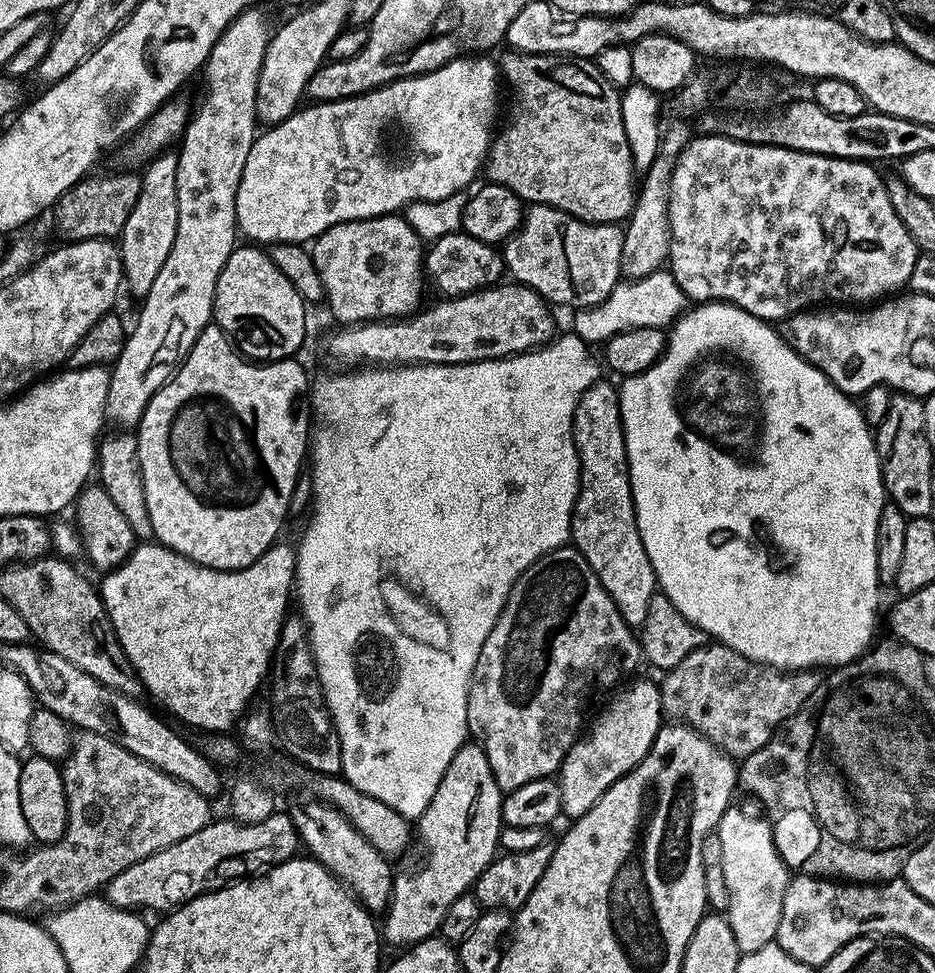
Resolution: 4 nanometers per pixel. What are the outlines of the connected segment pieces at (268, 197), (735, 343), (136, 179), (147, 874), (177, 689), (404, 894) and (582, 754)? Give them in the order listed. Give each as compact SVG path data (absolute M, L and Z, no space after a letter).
M469 54L467 56L460 57L459 60L452 60L446 66L442 66L433 72L423 72L421 76L408 76L405 80L395 80L389 84L382 85L380 88L375 88L372 92L364 92L360 96L351 96L345 100L335 100L334 102L326 102L325 104L312 104L311 106L304 106L293 112L292 115L287 116L281 124L273 124L267 130L264 130L268 132L261 131L259 135L257 135L256 141L252 143L252 149L246 158L246 170L242 170L242 182L238 186L238 194L236 195L237 229L239 229L243 235L245 232L245 234L252 239L249 241L255 242L260 246L272 246L276 243L294 243L303 245L305 242L315 240L316 237L321 236L326 230L330 230L335 224L341 224L342 222L354 222L355 220L369 220L375 216L391 216L399 213L401 210L406 209L409 204L438 203L440 200L451 198L451 196L456 193L463 193L466 189L464 187L466 187L467 184L479 174L479 172L481 175L482 169L485 167L486 161L489 159L490 145L494 139L492 133L492 119L496 116L496 99L500 96L500 88L502 89L502 76L498 71L497 61L495 59L493 61L487 60L488 58L489 57L484 54Z
M700 302L695 306L689 307L681 315L675 324L671 325L670 331L666 336L664 353L660 359L655 360L650 368L640 372L636 376L623 377L619 385L620 393L620 418L624 426L624 441L628 451L628 473L632 483L632 497L636 503L636 521L642 542L646 546L646 554L654 566L656 583L661 593L665 592L667 603L673 604L691 624L701 628L705 637L713 641L730 646L738 654L750 658L756 664L763 664L765 668L774 668L781 672L802 672L805 670L816 670L824 667L836 668L839 664L851 665L860 660L873 647L874 639L872 635L876 632L876 592L875 588L881 587L880 575L876 569L876 527L880 521L882 510L886 507L886 493L884 490L884 479L880 473L880 459L876 453L876 441L873 429L864 421L863 411L858 407L857 401L853 397L847 396L842 390L838 390L818 370L809 360L804 360L794 351L787 340L779 331L776 332L771 323L767 320L760 320L754 314L742 310L733 304L723 302Z
M132 170L123 171L112 172L109 176L89 175L57 198L50 216L56 219L65 241L107 240L119 237L140 193L140 176Z
M283 810L274 811L270 814L270 818L262 818L260 822L253 824L242 824L231 818L213 819L206 826L202 826L198 834L190 834L190 838L182 838L182 842L174 842L174 846L150 854L150 858L142 858L142 862L134 862L134 866L122 870L122 874L118 874L107 884L106 899L115 908L129 910L149 908L152 912L167 914L204 892L215 892L217 888L222 888L226 884L251 878L259 873L267 872L276 864L286 862L290 859L288 839L293 839L293 836L294 829L290 823L289 813Z
M159 542L151 543L137 543L129 554L128 559L123 564L115 565L109 571L112 573L105 578L104 585L102 583L99 585L98 595L102 601L103 611L106 613L107 623L114 633L115 643L126 657L127 663L134 669L135 675L143 687L145 684L180 719L186 720L198 728L205 728L206 731L212 732L211 734L223 733L225 730L228 730L232 723L235 725L249 711L249 709L247 710L248 700L255 698L256 691L259 690L260 683L263 682L264 675L268 672L268 663L272 660L272 652L274 656L274 649L280 641L280 628L290 612L290 609L288 609L288 599L293 599L294 596L296 549L291 543L288 545L283 544L283 542L277 542L267 548L250 566L236 568L233 572L227 572L226 570L207 568L201 564L195 564L194 561L187 560L184 556L179 556L178 553L164 547Z
M466 742L463 747L459 748L454 754L454 758L450 762L450 766L446 766L446 770L442 774L440 779L440 785L438 790L434 794L434 798L430 798L430 806L426 806L426 810L418 818L417 826L414 828L414 840L416 840L420 845L417 846L416 852L420 856L409 855L408 868L404 868L395 873L392 878L392 897L388 899L388 906L386 911L383 913L382 919L384 919L384 924L382 920L382 940L385 945L388 944L404 944L400 946L411 946L416 944L420 940L426 939L428 936L437 935L442 926L442 918L446 915L446 910L450 910L450 902L454 902L454 898L465 895L475 885L476 880L482 874L482 870L486 870L486 866L490 861L495 860L498 855L498 845L500 842L500 830L502 827L502 821L500 818L500 811L502 810L502 802L504 801L504 796L501 793L498 782L494 778L494 770L490 770L490 762L488 758L488 753L485 751L481 743Z
M640 680L637 684L631 684L597 718L596 725L594 720L591 725L592 733L590 728L587 735L577 740L560 763L560 811L565 817L568 815L568 818L575 818L586 814L590 806L594 806L594 802L602 798L609 786L634 770L634 766L638 766L638 762L646 758L650 746L665 723L666 705L660 692L660 684L652 680Z

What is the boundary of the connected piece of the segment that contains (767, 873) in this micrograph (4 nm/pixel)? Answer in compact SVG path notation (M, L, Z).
M730 806L717 822L714 835L718 838L722 850L722 875L726 877L726 891L730 893L730 906L727 918L730 930L734 930L734 942L738 942L741 953L761 950L762 946L775 941L778 922L782 918L782 902L786 898L786 890L790 879L790 869L780 857L776 843L772 837L772 824L759 820L737 806Z

